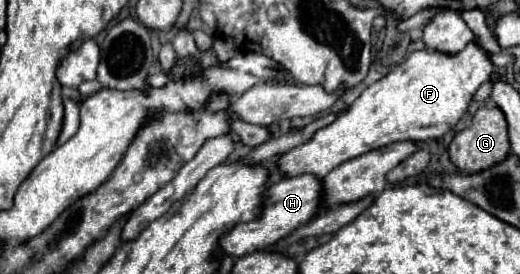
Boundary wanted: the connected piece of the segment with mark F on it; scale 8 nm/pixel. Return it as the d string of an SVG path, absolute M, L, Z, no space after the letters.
M478 41L468 43L462 51L454 53L454 55L440 53L440 51L426 51L426 49L414 51L408 55L408 59L404 63L396 65L386 77L382 77L380 81L370 85L344 113L338 115L338 119L332 125L316 131L310 143L282 155L280 157L280 171L288 177L312 173L322 179L340 163L350 161L358 155L364 155L372 149L380 149L380 147L386 147L396 141L426 143L430 139L438 139L462 119L462 115L468 111L468 107L472 103L474 93L478 91L478 87L482 83L490 81L492 73L494 73L494 65L492 65L490 53Z

